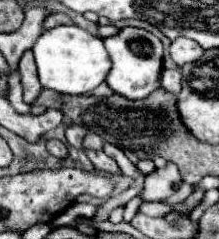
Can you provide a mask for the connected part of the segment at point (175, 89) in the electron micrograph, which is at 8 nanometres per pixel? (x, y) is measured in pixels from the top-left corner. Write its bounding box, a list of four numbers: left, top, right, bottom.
[161,69,181,95]

